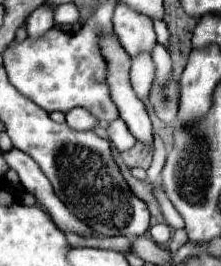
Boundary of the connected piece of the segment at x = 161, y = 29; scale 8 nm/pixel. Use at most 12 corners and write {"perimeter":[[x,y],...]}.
{"perimeter":[[154,21],[158,43],[168,49],[170,33],[166,23]]}

